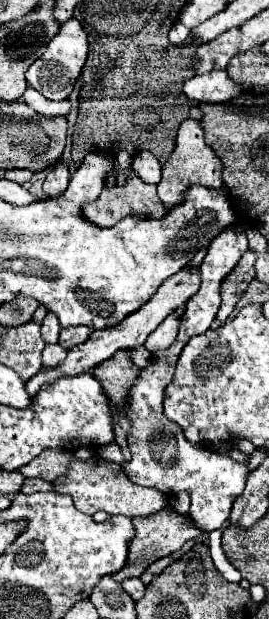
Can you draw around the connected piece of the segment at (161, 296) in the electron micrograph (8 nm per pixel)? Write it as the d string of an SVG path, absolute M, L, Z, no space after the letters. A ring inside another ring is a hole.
M182 269L176 275L168 277L156 291L156 295L152 295L152 299L148 299L148 303L144 303L144 307L140 307L138 311L134 311L132 315L128 315L124 321L120 321L116 327L110 329L102 329L102 331L94 331L90 335L90 339L82 345L76 345L74 349L68 351L68 357L52 369L42 369L40 373L36 373L28 383L26 383L26 391L30 397L38 395L38 391L46 385L52 385L54 381L58 381L60 377L74 377L74 375L82 375L82 373L92 373L92 369L106 361L108 357L112 357L118 349L134 349L138 345L142 345L146 341L146 337L174 311L184 309L186 301L198 291L200 287L200 271L198 269Z

